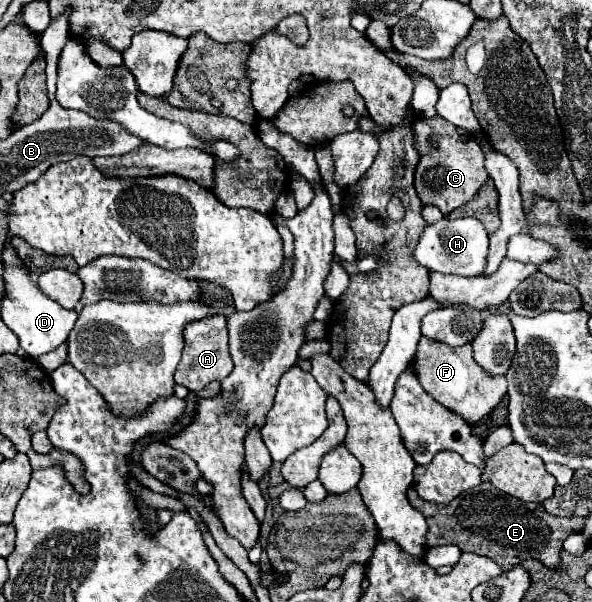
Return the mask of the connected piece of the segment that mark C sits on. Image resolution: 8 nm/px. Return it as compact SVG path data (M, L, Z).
M441 116L417 118L415 122L417 146L421 150L421 160L415 170L415 188L421 202L439 206L439 210L449 216L461 204L473 200L479 188L487 182L487 172L483 166L483 152L475 144L473 134L447 122Z

